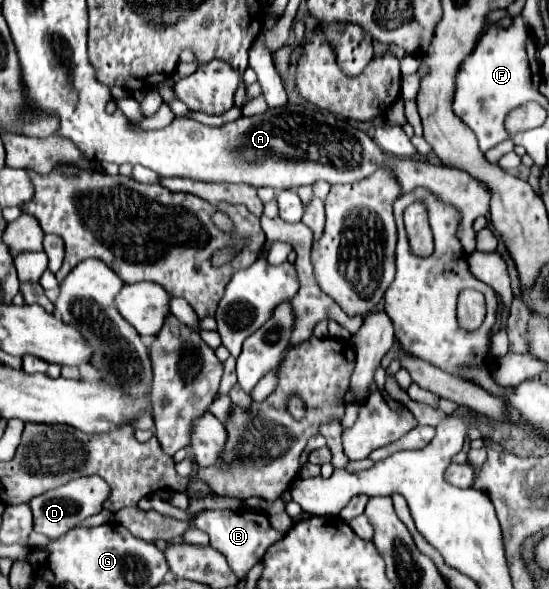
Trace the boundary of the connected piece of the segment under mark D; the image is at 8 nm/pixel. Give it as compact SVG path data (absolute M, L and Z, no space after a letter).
M84 476L84 478L70 480L68 484L44 492L30 500L30 508L34 514L34 530L48 536L50 540L58 540L68 530L82 524L86 518L98 514L106 498L108 498L108 484L104 484L104 480L100 480L98 476Z

